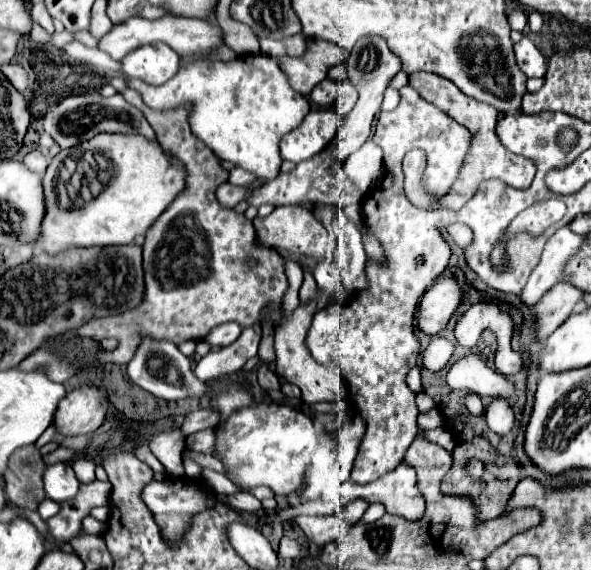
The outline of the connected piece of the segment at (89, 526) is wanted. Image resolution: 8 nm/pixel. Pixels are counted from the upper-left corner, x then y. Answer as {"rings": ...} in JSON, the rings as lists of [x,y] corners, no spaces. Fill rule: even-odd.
{"rings":[[[87,516],[83,519],[81,530],[87,534],[101,534],[105,530],[105,523],[94,519],[92,516]]]}

